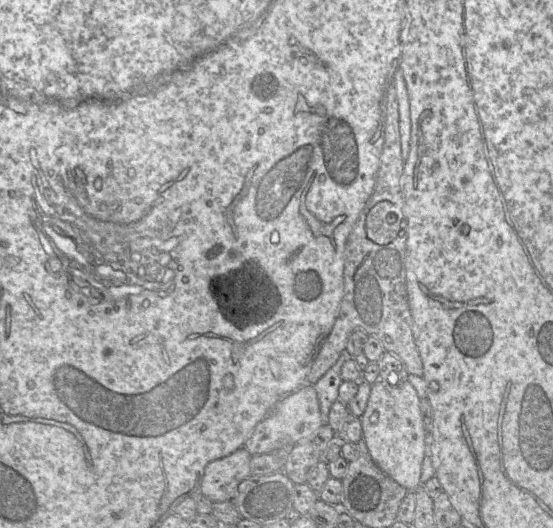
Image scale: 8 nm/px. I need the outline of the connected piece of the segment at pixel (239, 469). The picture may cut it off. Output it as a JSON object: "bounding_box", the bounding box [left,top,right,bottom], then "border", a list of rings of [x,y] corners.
{"bounding_box":[199,447,252,502],"border":[[[241,447],[232,454],[209,462],[200,482],[199,492],[211,502],[230,501],[239,484],[251,476],[252,455]]]}

